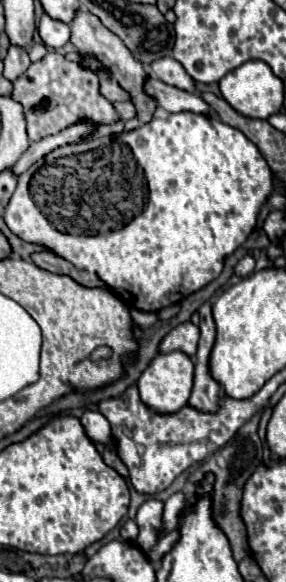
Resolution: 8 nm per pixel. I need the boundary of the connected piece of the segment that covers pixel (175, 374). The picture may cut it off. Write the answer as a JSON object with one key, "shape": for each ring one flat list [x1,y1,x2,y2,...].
{"shape":[[182,351,156,353,156,357,142,371,136,385,140,389,142,401,148,407,152,407,158,413,172,413,188,403,188,397,192,391,192,377,194,377,194,363,186,353,182,353]]}

